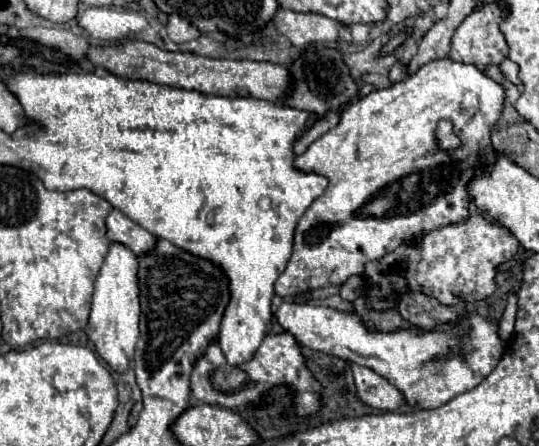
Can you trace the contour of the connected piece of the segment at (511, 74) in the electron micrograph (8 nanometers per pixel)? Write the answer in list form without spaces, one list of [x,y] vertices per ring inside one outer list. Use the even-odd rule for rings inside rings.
[[[506,58],[501,64],[500,68],[505,75],[505,77],[515,85],[522,84],[518,77],[519,67],[516,63]]]

